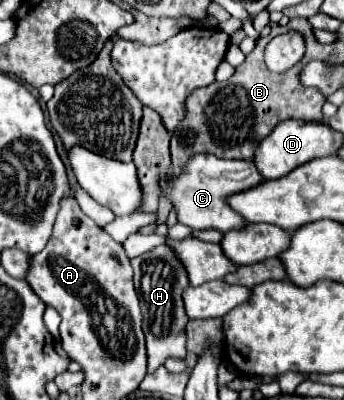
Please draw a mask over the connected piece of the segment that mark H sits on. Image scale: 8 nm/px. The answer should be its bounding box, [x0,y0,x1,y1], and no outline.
[131,244,189,370]

